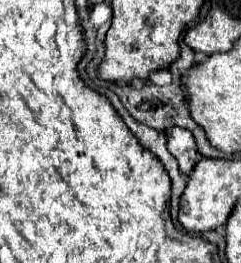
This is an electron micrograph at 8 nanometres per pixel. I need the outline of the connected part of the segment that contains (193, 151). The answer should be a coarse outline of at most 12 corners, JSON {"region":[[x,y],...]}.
{"region":[[173,127],[167,141],[179,171],[189,175],[199,157],[193,135]]}

